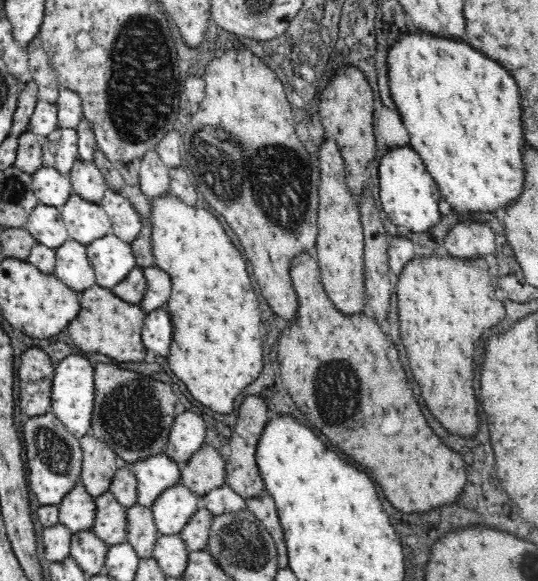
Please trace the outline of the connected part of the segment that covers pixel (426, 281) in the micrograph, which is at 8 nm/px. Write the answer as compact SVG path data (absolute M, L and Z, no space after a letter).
M424 256L410 259L396 286L400 336L408 366L430 412L448 432L472 436L478 432L478 400L474 392L474 354L482 332L504 318L504 305L494 293L495 279L483 258Z

